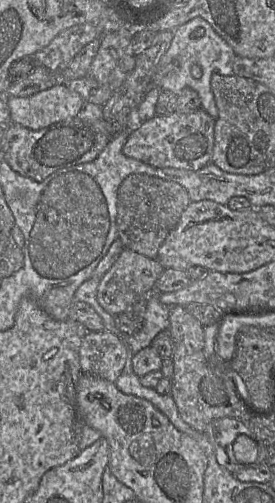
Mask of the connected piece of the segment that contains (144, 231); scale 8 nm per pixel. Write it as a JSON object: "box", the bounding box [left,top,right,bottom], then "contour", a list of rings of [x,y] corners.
{"box":[116,174,190,259],"contour":[[[146,174],[127,176],[118,189],[116,217],[118,239],[124,249],[157,259],[161,245],[190,202],[187,190],[179,183]]]}

